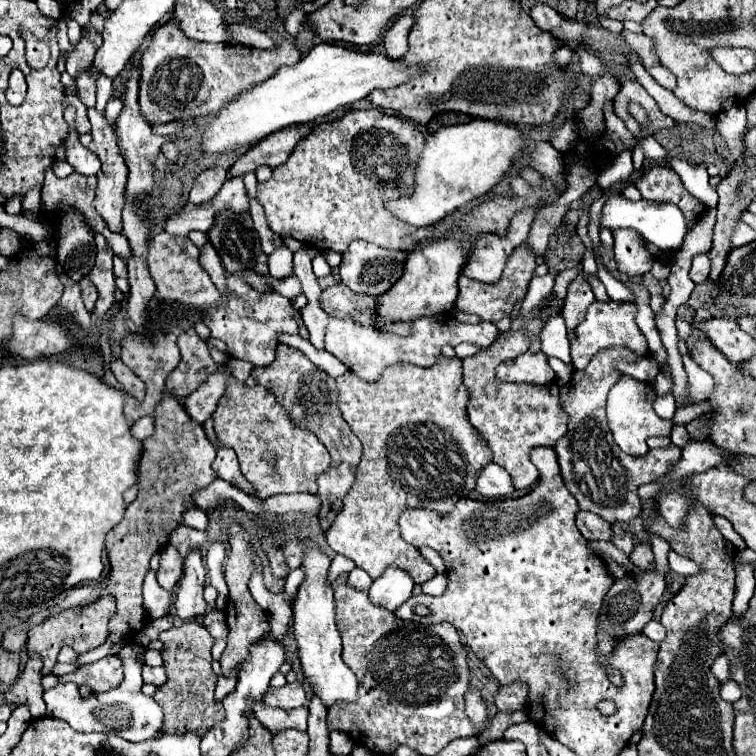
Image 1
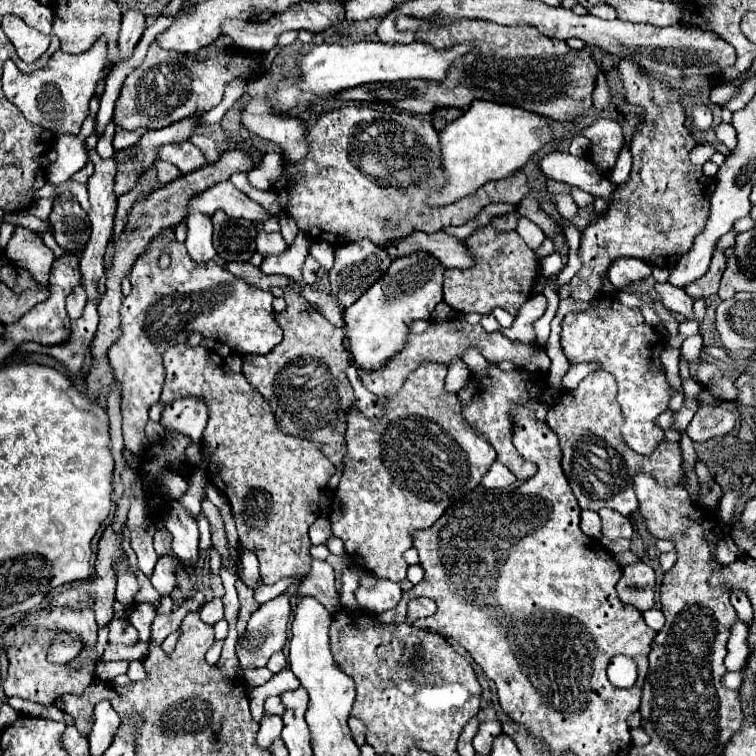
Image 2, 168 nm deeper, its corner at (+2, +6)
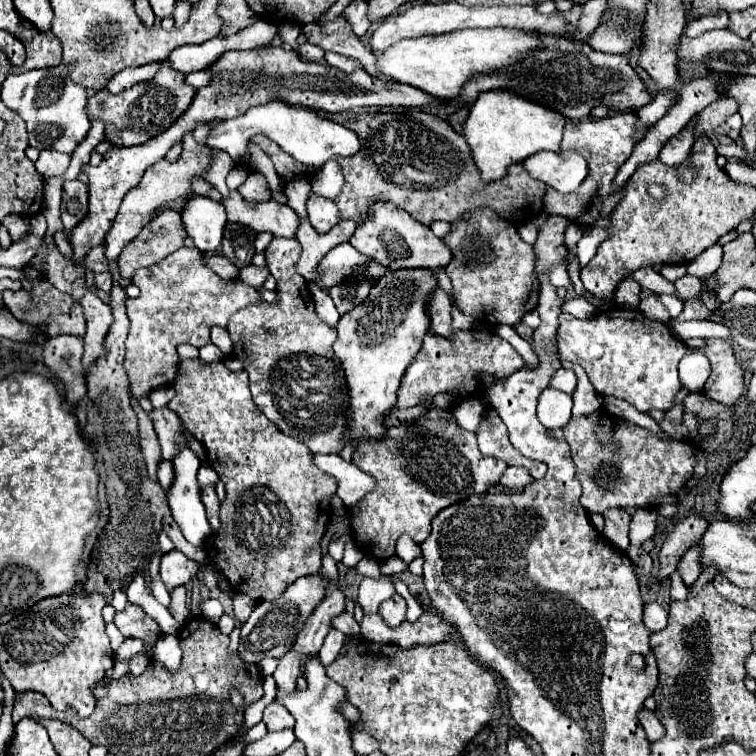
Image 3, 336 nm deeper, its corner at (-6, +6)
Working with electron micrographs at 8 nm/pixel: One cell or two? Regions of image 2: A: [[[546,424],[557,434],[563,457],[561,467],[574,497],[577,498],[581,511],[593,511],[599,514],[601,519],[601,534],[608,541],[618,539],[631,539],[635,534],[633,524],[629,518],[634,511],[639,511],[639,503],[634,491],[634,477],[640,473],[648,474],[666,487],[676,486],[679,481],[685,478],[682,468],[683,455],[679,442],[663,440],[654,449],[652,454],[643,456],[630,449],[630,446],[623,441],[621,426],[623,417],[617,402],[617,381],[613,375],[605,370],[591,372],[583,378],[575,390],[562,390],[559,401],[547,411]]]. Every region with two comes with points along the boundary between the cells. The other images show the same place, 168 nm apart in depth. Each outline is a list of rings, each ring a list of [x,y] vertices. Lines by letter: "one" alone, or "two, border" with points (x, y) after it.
A: two, border (598, 512), (602, 507), (608, 507), (628, 517)

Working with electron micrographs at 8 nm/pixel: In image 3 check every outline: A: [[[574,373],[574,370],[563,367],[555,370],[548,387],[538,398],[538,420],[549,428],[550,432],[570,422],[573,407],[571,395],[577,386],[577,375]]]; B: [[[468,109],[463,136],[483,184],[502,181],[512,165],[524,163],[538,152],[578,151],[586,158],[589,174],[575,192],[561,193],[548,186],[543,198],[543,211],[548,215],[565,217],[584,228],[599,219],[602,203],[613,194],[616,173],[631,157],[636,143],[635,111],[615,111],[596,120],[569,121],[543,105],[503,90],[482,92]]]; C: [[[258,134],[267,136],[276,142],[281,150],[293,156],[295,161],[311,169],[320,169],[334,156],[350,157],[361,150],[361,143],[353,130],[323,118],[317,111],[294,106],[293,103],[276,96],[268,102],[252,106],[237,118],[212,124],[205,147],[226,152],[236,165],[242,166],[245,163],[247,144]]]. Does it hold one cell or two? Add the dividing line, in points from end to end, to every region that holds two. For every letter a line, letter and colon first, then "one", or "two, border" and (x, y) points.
A: two, border (549, 384), (551, 387), (556, 387), (571, 394)
B: two, border (566, 120), (562, 131), (561, 150)
C: one

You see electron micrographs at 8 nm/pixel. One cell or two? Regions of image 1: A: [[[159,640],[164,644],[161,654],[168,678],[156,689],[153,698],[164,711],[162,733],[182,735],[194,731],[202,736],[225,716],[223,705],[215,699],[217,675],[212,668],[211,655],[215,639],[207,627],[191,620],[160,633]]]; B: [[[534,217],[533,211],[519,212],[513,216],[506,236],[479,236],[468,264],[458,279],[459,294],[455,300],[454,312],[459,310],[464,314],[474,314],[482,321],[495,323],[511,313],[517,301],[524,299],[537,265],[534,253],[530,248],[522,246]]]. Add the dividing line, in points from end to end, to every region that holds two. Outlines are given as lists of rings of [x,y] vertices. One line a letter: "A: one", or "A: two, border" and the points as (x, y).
A: one
B: two, border (521, 245), (507, 257), (500, 278), (497, 281), (486, 283), (462, 275)

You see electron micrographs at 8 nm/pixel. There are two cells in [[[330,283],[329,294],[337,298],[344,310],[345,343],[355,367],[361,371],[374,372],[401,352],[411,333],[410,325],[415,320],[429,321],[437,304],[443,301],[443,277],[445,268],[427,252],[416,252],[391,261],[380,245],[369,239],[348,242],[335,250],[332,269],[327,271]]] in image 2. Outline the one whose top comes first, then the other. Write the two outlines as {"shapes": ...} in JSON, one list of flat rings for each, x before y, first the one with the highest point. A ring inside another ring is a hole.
{"shapes":[[[358,239,348,242,335,250,335,260,332,269,327,271,330,283,329,294,334,295,343,310,357,302,366,290,370,288,382,275,389,270,391,260,380,245,369,239]],[[416,252,412,255,404,256,391,261,389,270,375,282,357,302,346,307,344,310,345,343,347,351,355,367,360,367,361,371,374,372,390,361,393,356,401,352,408,341,411,333,410,325,415,320,429,321,437,304,443,301,443,277,445,268,434,256,427,252]]]}

